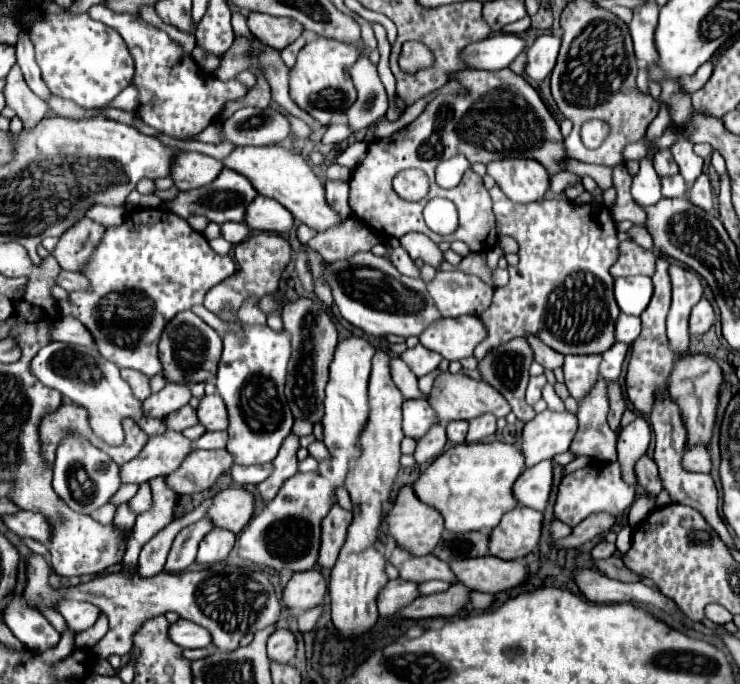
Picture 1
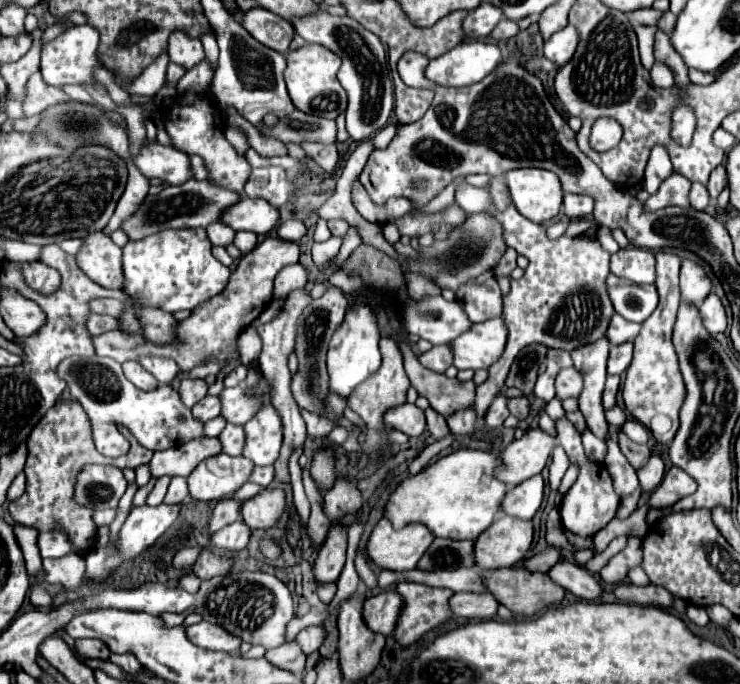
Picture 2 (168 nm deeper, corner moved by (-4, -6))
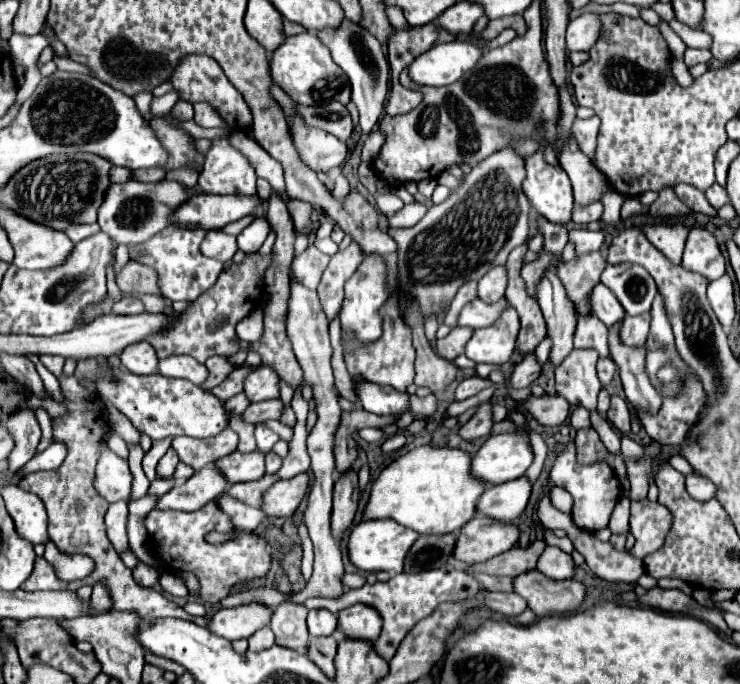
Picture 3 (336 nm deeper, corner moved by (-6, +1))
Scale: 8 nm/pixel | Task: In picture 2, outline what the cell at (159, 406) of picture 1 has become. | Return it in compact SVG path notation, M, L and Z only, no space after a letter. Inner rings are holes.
M184 379L180 383L180 399L186 407L192 407L198 403L208 391L208 385L202 379Z

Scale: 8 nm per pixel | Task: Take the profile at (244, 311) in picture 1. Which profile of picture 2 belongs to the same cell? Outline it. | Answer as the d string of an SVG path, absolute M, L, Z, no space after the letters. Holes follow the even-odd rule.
M298 289L298 291L292 291L288 297L286 297L286 305L284 305L284 311L270 323L266 325L260 325L258 327L258 335L262 339L262 353L260 353L260 371L264 373L264 377L270 379L270 395L272 395L272 403L274 407L278 409L278 415L282 417L282 423L284 423L284 443L282 443L282 451L280 451L280 459L274 463L274 469L276 469L276 477L274 481L278 483L290 483L290 473L288 473L288 459L292 455L294 449L298 449L300 445L304 445L306 441L306 425L304 425L304 419L298 411L298 405L290 393L290 371L288 371L288 355L294 351L294 325L296 325L296 319L300 317L302 309L310 303L310 295L304 291L304 289Z

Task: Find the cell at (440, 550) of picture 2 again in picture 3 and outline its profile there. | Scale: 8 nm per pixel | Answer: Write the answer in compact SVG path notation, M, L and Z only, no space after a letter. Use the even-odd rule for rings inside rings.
M456 534L442 536L418 536L408 550L408 558L404 560L404 572L422 572L440 568L452 558L452 550L456 544Z

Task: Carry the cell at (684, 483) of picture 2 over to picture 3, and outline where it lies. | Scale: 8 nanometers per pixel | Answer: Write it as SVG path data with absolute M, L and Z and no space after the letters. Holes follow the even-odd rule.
M696 474L686 476L686 490L694 500L700 500L700 502L712 500L716 494L716 486L708 478L696 476Z

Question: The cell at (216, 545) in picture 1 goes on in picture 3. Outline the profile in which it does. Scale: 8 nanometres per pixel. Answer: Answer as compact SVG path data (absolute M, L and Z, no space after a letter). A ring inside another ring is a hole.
M222 494L218 498L218 506L232 518L234 526L238 530L256 530L260 526L260 522L264 520L264 512L262 510L256 510L236 498L232 498L230 494Z

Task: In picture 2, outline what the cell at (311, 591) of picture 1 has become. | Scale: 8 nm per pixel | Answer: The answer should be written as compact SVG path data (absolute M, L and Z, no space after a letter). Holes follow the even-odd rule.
M336 525L330 529L314 563L316 583L332 583L338 579L346 561L346 527Z

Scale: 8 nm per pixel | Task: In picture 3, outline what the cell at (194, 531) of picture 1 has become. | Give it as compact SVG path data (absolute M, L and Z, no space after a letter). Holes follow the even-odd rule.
M262 476L260 480L254 480L254 482L242 482L242 484L232 484L228 488L228 494L234 496L234 498L240 498L242 502L246 502L248 506L254 506L254 508L262 508L262 498L264 498L264 492L274 484L278 482L280 478L278 476Z

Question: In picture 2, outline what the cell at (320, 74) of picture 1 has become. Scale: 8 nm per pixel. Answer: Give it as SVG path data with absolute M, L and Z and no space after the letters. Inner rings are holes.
M304 45L296 51L290 51L286 55L286 61L288 61L288 67L286 67L284 79L288 85L288 93L294 101L294 107L298 111L310 113L314 117L326 117L326 119L336 119L340 113L346 111L348 99L346 99L346 91L336 79L340 61L334 51L322 45Z

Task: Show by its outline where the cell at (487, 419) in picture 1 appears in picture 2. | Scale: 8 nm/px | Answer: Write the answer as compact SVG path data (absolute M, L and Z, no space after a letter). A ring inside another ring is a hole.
M498 395L498 397L492 401L492 405L490 405L490 409L486 411L486 415L484 415L484 427L486 427L486 429L500 429L502 423L504 423L504 419L506 419L508 415L510 415L510 413L508 413L508 409L506 409L506 397L504 397L504 395Z

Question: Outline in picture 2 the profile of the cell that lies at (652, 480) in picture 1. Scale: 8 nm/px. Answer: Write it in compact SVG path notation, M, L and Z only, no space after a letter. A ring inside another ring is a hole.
M620 431L618 433L618 443L620 443L620 449L622 453L626 455L626 459L630 461L630 465L634 469L642 469L648 459L650 459L650 449L646 445L636 445L636 443L630 443L630 439Z

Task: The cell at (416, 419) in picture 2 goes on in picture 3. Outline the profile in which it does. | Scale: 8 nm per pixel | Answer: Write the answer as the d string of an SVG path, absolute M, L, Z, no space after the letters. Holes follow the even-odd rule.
M352 382L364 410L372 414L402 414L408 410L408 394L392 390L390 386L376 386L374 382Z

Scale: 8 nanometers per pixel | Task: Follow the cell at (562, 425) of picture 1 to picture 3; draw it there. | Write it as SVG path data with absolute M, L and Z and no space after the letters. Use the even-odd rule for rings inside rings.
M498 434L472 456L472 474L484 484L502 484L524 476L532 462L534 452L520 434Z

